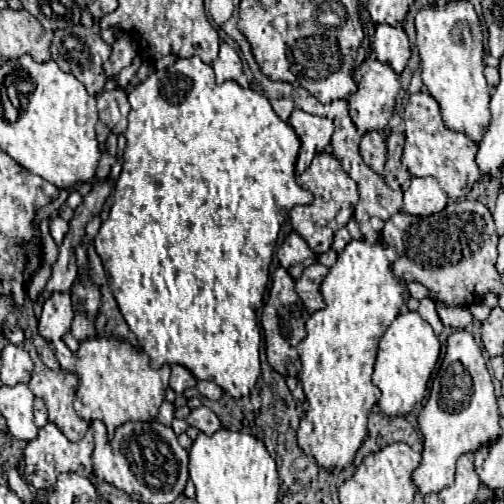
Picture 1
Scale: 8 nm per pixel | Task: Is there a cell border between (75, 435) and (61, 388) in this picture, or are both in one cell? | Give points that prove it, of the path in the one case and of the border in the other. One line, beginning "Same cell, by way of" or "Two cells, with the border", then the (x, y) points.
Same cell, by way of (71, 434), (61, 413)

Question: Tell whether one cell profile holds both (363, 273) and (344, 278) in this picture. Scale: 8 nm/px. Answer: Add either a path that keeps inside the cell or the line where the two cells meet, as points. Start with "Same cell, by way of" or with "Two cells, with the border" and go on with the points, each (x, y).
Same cell, by way of (349, 286)

